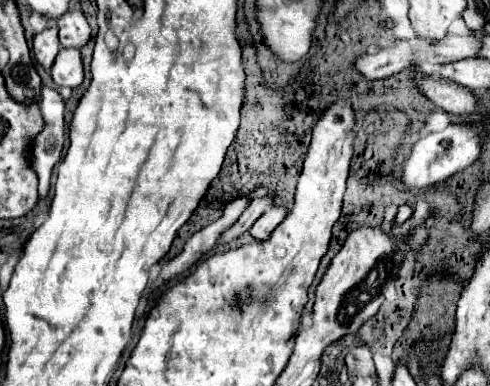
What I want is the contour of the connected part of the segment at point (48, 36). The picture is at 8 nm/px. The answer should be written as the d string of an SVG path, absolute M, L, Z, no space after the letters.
M48 28L40 34L34 36L32 42L32 52L38 64L42 64L46 70L52 68L56 54L60 52L60 42L58 42L58 28Z

